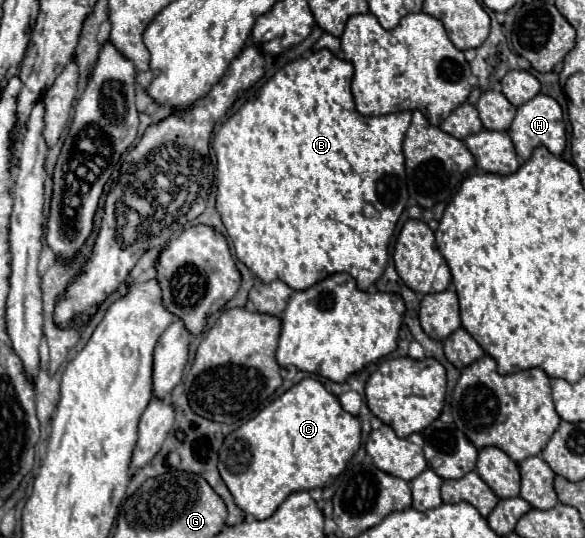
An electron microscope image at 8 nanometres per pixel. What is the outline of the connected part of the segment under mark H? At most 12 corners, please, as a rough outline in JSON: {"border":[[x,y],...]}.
{"border":[[547,94],[519,106],[509,128],[517,154],[537,146],[559,156],[567,144],[563,110]]}

